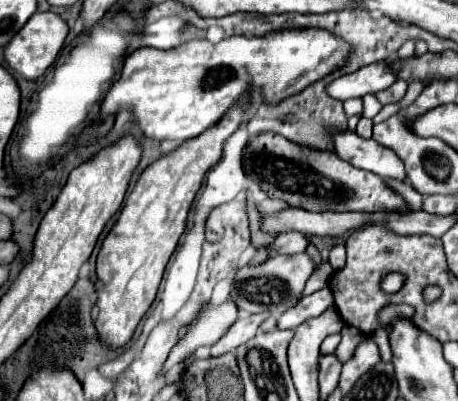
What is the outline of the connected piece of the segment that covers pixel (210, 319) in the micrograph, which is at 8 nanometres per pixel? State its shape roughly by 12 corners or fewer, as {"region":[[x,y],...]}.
{"region":[[207,305],[185,327],[164,372],[213,345],[237,321],[237,305]]}

